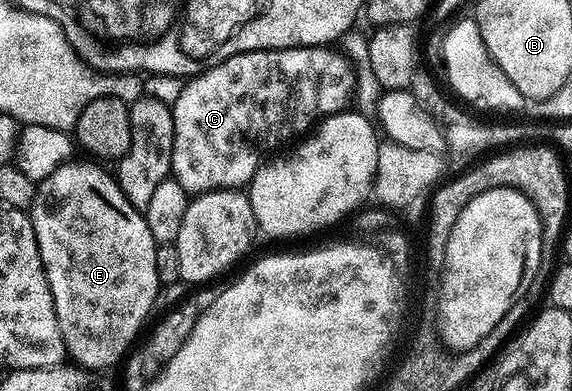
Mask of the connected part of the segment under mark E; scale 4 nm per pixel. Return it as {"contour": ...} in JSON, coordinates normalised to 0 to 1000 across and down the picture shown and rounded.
{"contour":[[[112,414],[63,471],[52,558],[117,905],[124,916],[128,908],[138,936],[175,954],[180,939],[196,939],[226,905],[224,885],[236,872],[259,806],[267,803],[269,760],[283,731],[269,688],[276,627],[259,591],[250,547],[227,524],[201,455],[191,440],[187,448],[173,414],[133,414]]]}

